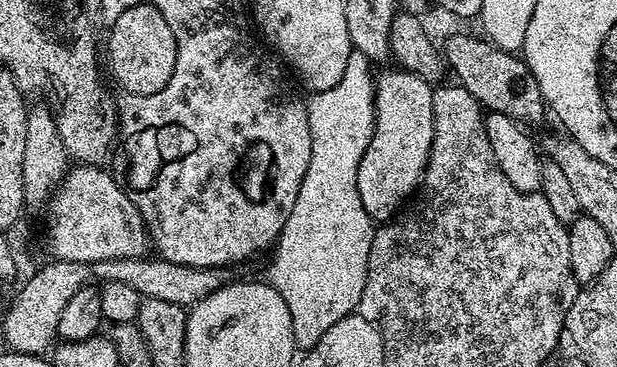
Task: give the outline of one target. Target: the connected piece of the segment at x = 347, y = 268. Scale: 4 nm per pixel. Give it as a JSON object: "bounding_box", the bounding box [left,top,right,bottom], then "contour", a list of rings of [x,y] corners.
{"bounding_box":[267,51,375,351],"contour":[[[354,51],[349,57],[347,71],[343,71],[343,79],[339,79],[339,83],[327,91],[312,94],[305,105],[311,131],[311,163],[307,163],[299,195],[295,195],[295,207],[291,207],[291,215],[287,215],[287,223],[283,223],[283,231],[272,246],[273,262],[269,265],[267,276],[268,284],[279,291],[279,295],[283,295],[287,311],[291,311],[293,343],[301,351],[308,351],[312,345],[319,343],[327,327],[339,323],[339,319],[356,310],[367,279],[367,263],[375,225],[359,199],[357,172],[363,151],[367,151],[367,143],[371,143],[375,119],[375,73],[369,69],[372,69],[369,60],[362,53]]]}

